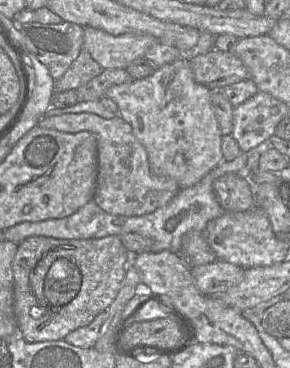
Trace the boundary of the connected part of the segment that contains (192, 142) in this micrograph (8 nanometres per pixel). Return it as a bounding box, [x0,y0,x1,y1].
[105,57,224,189]

